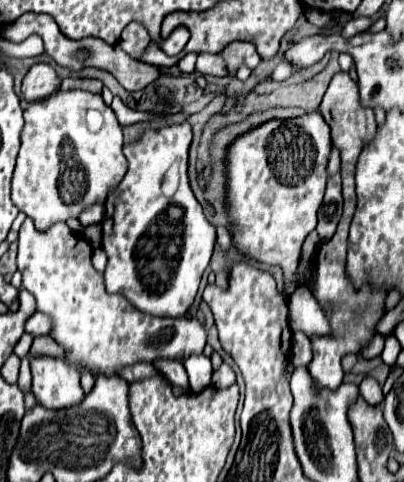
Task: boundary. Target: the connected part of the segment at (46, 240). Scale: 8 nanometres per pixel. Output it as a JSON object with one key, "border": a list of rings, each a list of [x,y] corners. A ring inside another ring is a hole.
{"border":[[[30,218],[24,220],[18,236],[18,270],[22,272],[22,286],[34,294],[38,312],[52,318],[50,336],[64,348],[64,360],[74,364],[80,372],[100,372],[104,376],[118,374],[124,366],[134,366],[138,362],[156,360],[180,360],[184,362],[192,354],[202,354],[206,346],[206,330],[196,318],[158,318],[148,316],[132,308],[132,304],[122,298],[108,294],[104,288],[102,274],[92,266],[92,246],[80,234],[72,232],[68,224],[56,224],[46,232],[38,232]]]}

